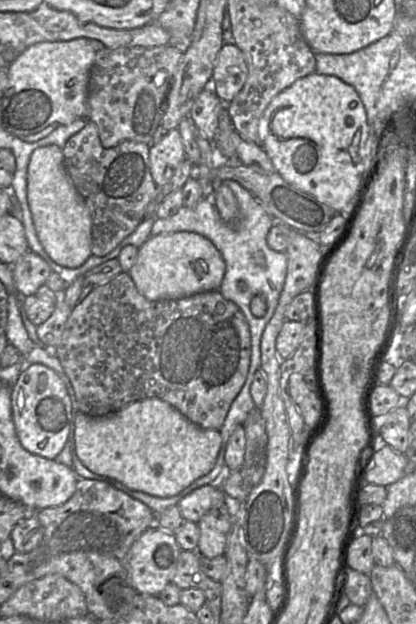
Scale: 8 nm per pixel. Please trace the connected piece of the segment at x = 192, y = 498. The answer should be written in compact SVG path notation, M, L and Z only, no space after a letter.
M205 485L182 498L177 507L184 520L198 523L216 505L223 504L225 493L217 485Z

